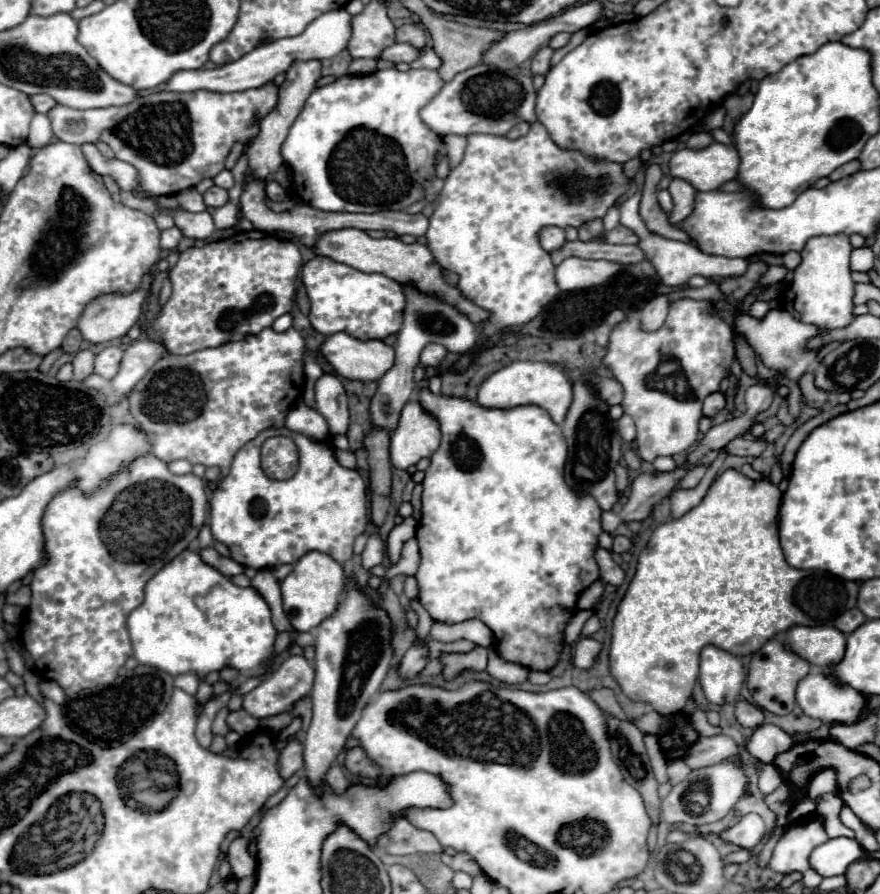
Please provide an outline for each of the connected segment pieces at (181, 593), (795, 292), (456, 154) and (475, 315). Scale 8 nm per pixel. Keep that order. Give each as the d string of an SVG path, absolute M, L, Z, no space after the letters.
M188 549L148 581L142 605L136 607L128 617L128 633L138 663L162 669L172 677L194 673L200 679L206 679L210 671L220 671L226 667L226 663L242 677L260 677L268 671L268 667L274 665L276 659L276 629L270 621L268 603L252 587L234 585L226 575L206 565L198 553Z
M846 235L814 237L802 251L802 263L794 269L792 285L780 295L780 307L792 313L798 321L816 325L818 329L836 329L850 325L854 315L854 281L850 277L852 245Z
M446 135L444 145L446 145L446 153L448 153L448 165L450 165L450 169L454 169L462 161L462 155L466 149L466 137Z
M340 229L340 231L330 231L324 233L316 239L312 251L316 255L322 257L330 257L332 261L350 265L358 271L364 273L382 273L398 283L414 283L418 285L418 289L422 289L424 293L438 293L438 297L442 297L444 301L448 301L450 305L458 307L462 313L466 313L472 321L488 321L488 313L484 309L478 309L478 305L474 305L472 301L468 301L456 287L450 287L440 273L440 265L434 261L432 253L426 249L426 245L422 243L412 243L406 245L402 243L398 237L390 239L390 237L382 237L382 239L372 239L368 237L364 231L360 229Z

